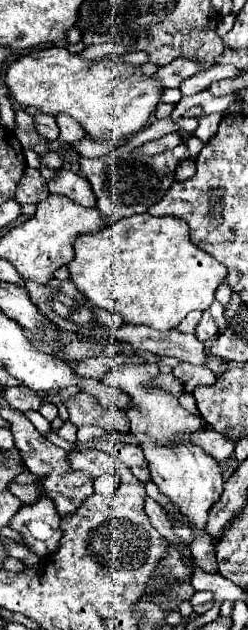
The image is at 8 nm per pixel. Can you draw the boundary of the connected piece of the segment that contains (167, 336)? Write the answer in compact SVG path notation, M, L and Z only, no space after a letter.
M124 325L114 333L118 341L130 343L134 349L144 349L148 353L160 357L176 357L178 361L186 361L192 365L206 365L204 343L196 339L196 335L184 335L176 329L172 331L156 331L140 325Z

